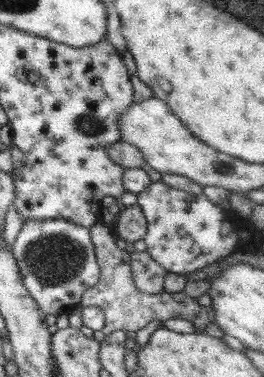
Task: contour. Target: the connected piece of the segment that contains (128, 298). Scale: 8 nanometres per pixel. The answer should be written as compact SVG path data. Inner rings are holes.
M101 219L91 228L91 233L97 245L97 257L100 266L103 267L103 276L99 284L88 289L84 294L82 304L84 307L102 307L104 309L107 315L107 327L103 331L107 336L120 330L138 332L149 323L158 320L163 322L167 319L187 319L196 326L198 333L204 333L208 324L217 322L218 313L212 305L200 305L198 298L190 297L190 294L185 291L180 293L164 291L158 295L140 291L134 281L133 254L120 249L116 244L118 237L115 234L114 225L108 225Z

